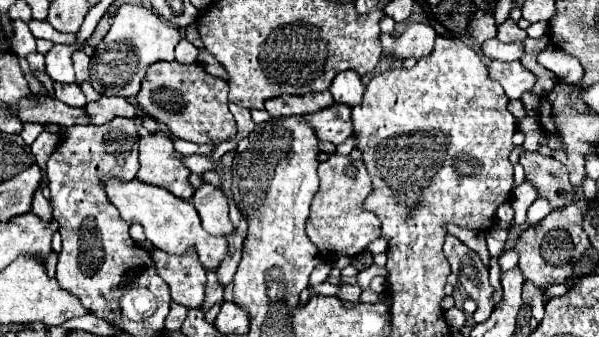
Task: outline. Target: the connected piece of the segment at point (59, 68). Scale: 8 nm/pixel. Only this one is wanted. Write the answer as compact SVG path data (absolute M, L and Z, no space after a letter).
M54 44L54 48L46 54L46 74L60 84L72 84L74 78L74 68L72 68L72 52L78 48L66 46L66 44Z

